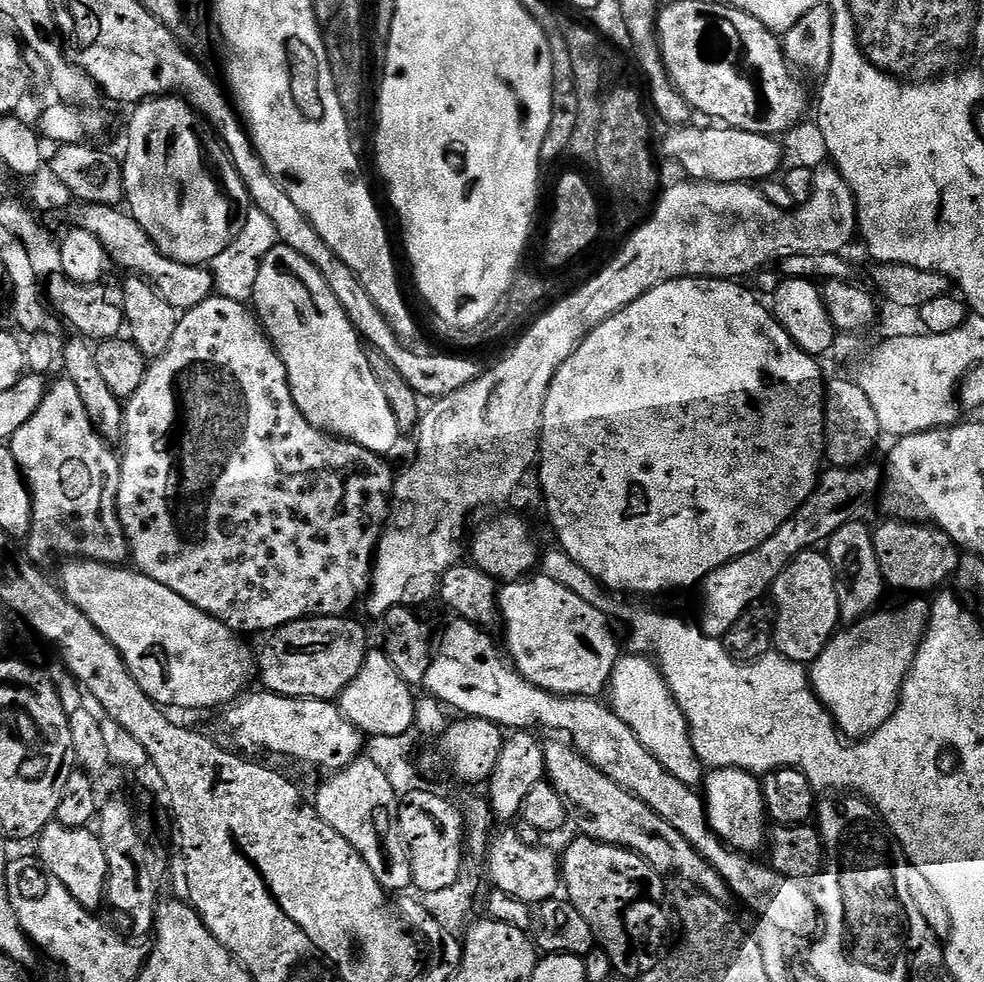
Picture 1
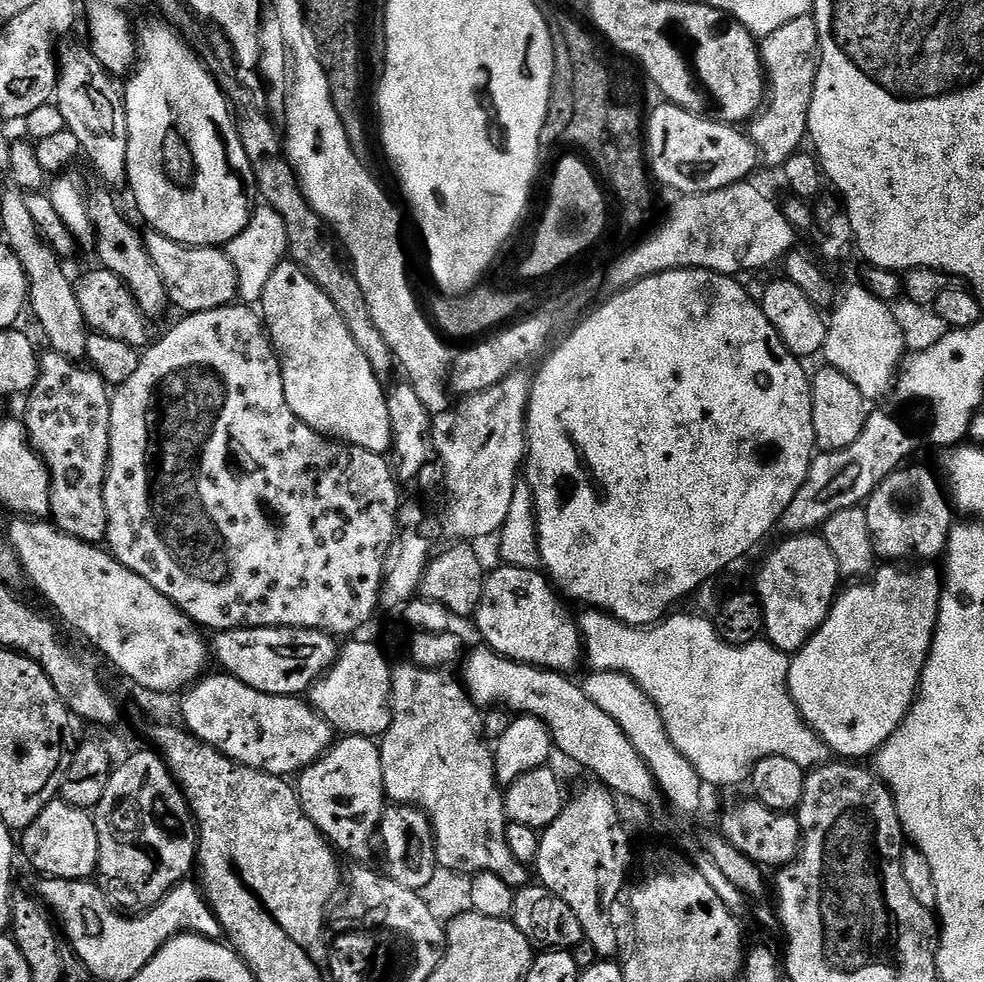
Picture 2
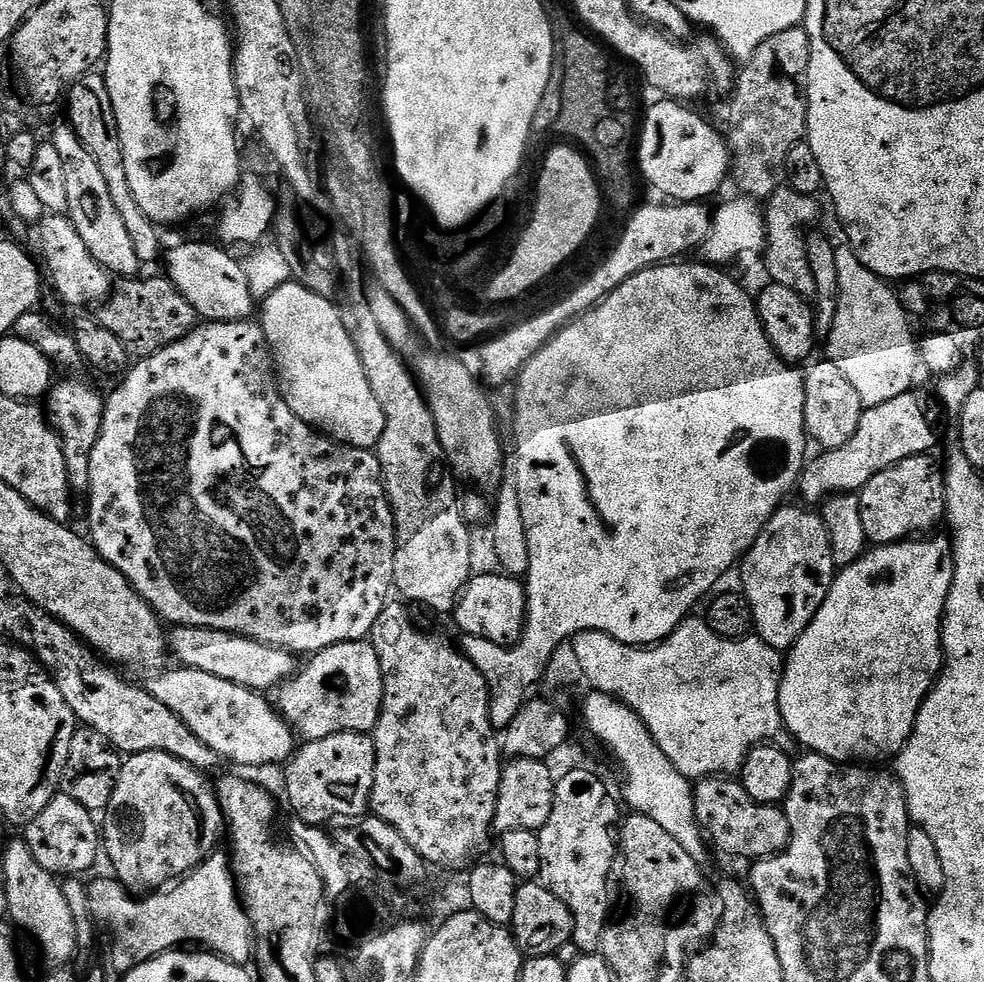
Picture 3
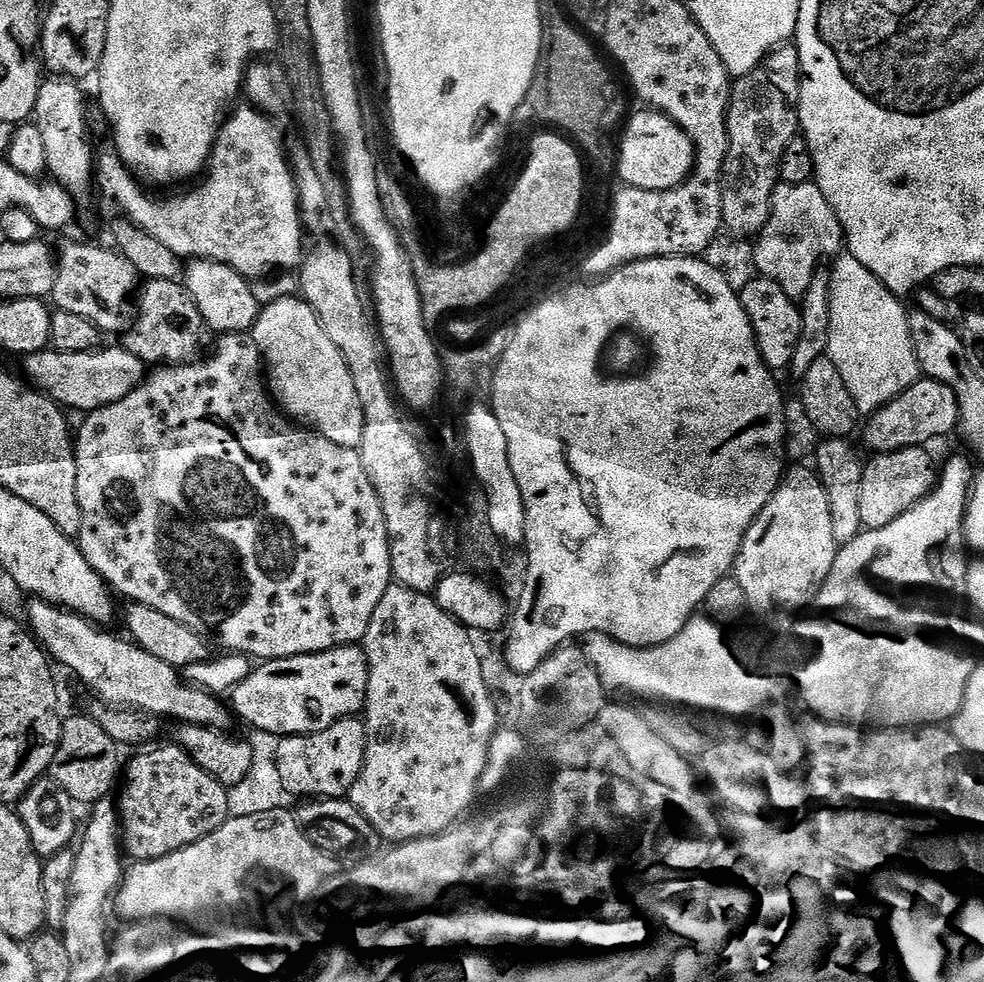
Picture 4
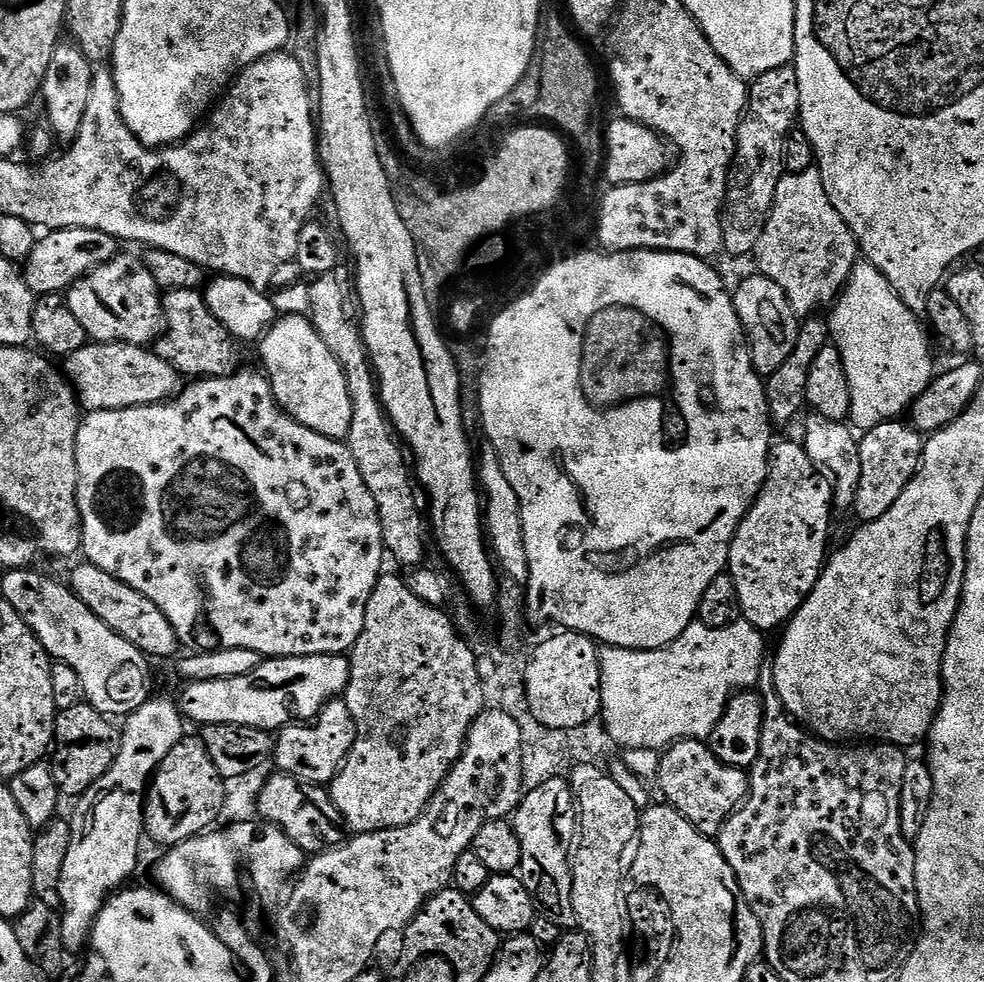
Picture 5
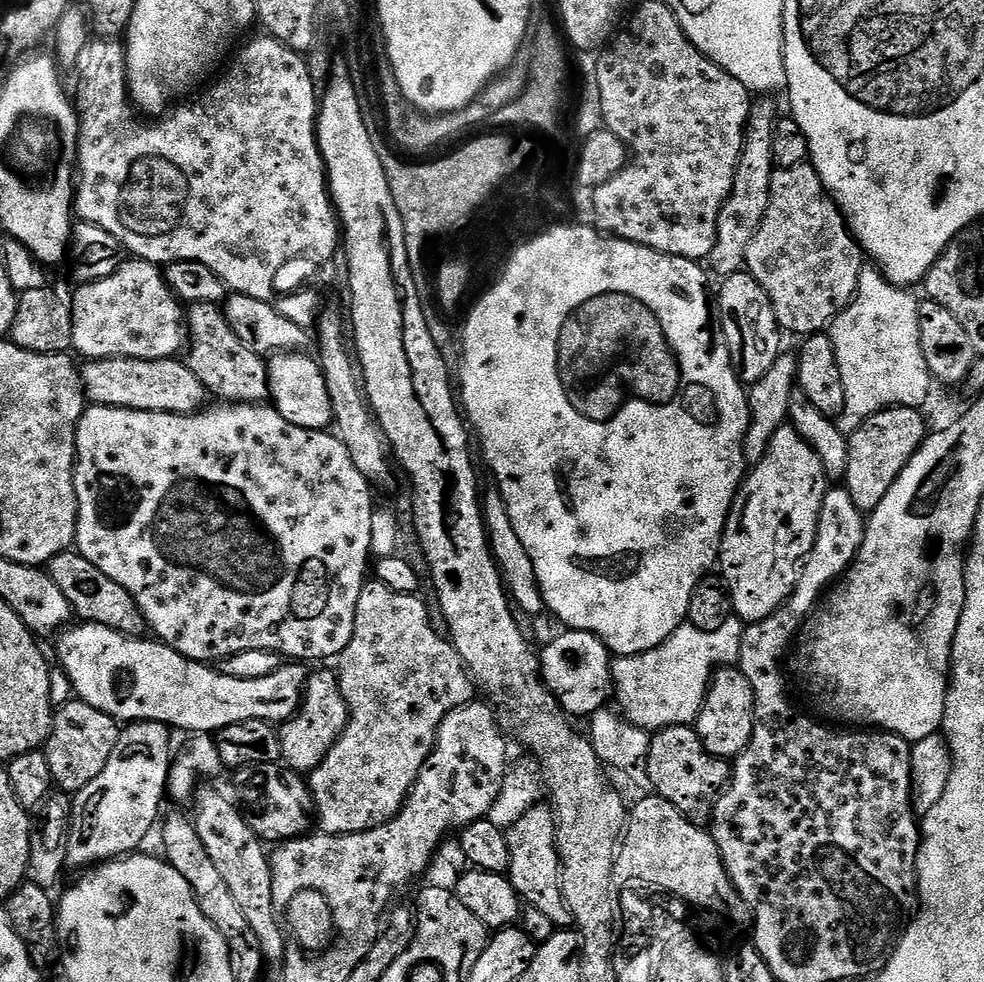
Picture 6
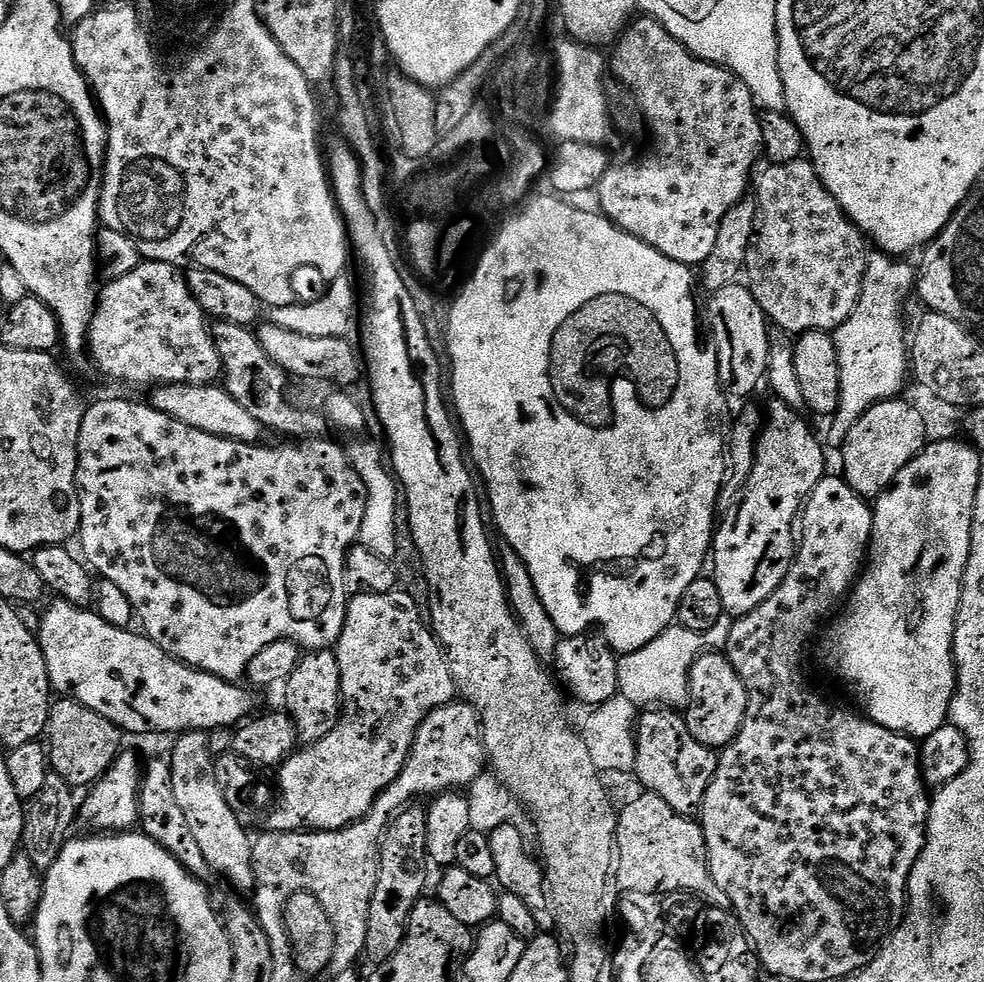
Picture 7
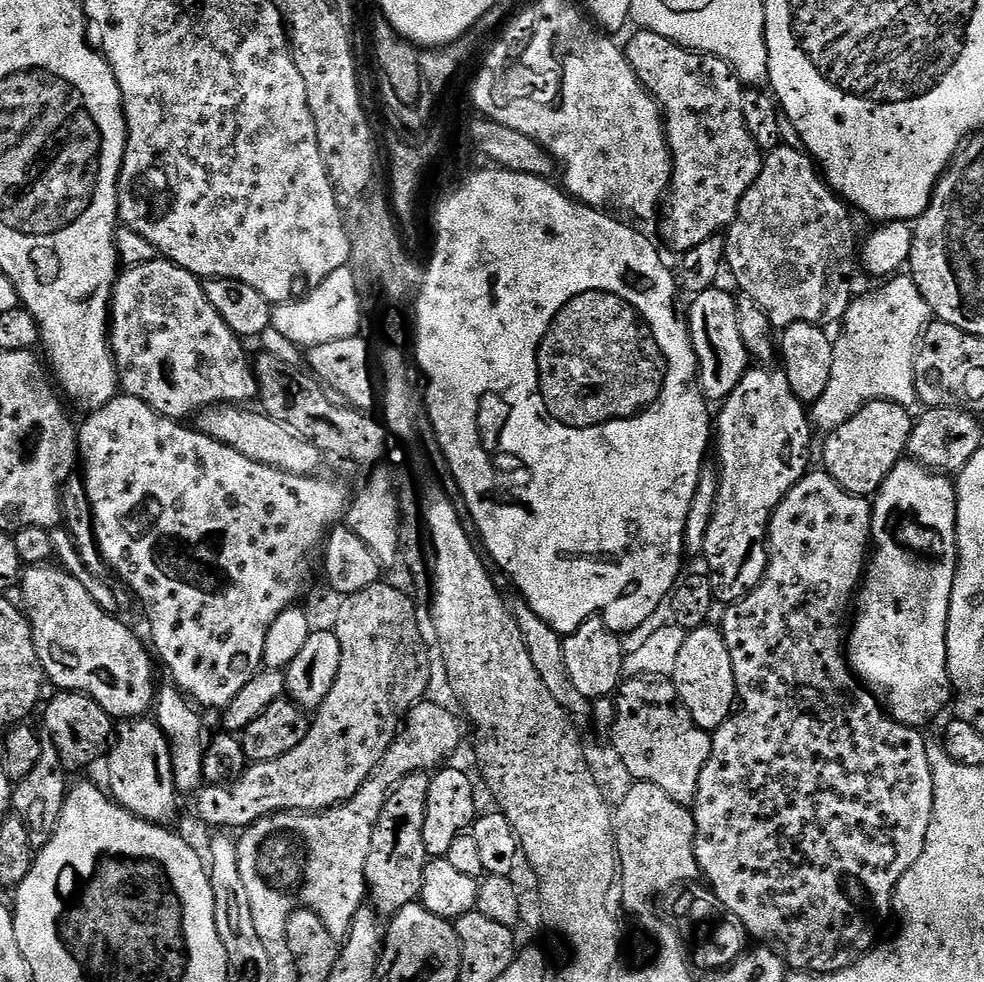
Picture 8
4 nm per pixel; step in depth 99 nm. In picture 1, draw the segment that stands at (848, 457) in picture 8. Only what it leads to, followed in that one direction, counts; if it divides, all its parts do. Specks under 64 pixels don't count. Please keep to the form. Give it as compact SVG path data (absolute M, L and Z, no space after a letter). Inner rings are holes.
M885 519L885 524L880 524L872 532L872 541L874 542L874 554L878 554L878 566L882 570L882 578L889 589L897 588L904 594L928 594L924 592L935 593L943 589L945 585L955 576L960 561L962 559L961 549L956 547L955 542L941 528L931 524L922 524L919 522L900 522L895 519Z

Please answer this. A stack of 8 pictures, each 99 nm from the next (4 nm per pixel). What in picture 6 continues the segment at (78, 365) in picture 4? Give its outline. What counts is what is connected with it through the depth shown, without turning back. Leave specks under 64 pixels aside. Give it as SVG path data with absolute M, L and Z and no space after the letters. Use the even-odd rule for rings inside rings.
M102 358L87 361L80 368L80 381L84 383L84 394L87 403L102 408L129 408L143 412L169 412L189 416L205 407L206 393L202 382L188 369L183 359L143 360L142 358Z

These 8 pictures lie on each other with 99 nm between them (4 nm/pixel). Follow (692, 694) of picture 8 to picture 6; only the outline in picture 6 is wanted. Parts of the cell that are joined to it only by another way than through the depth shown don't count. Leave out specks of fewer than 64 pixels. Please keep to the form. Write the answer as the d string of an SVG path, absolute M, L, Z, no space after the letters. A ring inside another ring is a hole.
M739 667L721 668L712 677L702 710L695 722L695 730L702 746L715 756L735 758L746 750L754 734L754 690L740 673Z

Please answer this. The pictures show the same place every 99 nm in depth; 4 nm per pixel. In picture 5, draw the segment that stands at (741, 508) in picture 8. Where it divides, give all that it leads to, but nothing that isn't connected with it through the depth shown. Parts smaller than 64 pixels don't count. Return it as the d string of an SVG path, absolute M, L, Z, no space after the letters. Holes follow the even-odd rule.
M773 443L768 477L732 539L727 575L738 590L740 615L765 634L783 629L814 590L829 555L832 481L816 469L803 443Z

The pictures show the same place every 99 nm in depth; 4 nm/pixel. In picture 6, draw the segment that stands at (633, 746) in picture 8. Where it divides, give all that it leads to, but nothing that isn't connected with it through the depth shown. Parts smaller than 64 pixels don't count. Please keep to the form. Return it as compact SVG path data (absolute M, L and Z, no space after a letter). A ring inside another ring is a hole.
M683 724L682 726L670 726L659 729L651 737L649 750L649 776L652 783L651 791L655 795L672 803L674 807L691 823L708 826L712 823L712 811L718 802L718 798L724 793L728 781L732 778L732 764L725 757L715 756L702 746L695 727Z

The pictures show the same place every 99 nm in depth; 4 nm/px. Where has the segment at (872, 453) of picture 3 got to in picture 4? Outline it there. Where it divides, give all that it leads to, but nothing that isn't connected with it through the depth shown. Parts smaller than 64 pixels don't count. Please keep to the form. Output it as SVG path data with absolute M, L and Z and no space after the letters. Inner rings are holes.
M921 378L911 384L905 392L895 396L890 403L871 413L867 420L864 440L872 447L873 453L928 446L935 436L948 436L957 431L960 422L958 398L954 390L950 390L950 386L937 380Z

